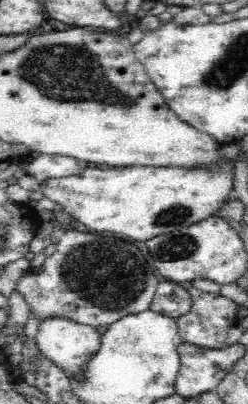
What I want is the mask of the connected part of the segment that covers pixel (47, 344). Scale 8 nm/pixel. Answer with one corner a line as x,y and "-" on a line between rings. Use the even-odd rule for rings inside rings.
53,314
39,320
34,339
39,351
55,360
64,371
79,372
79,366
97,352
101,336
93,326

